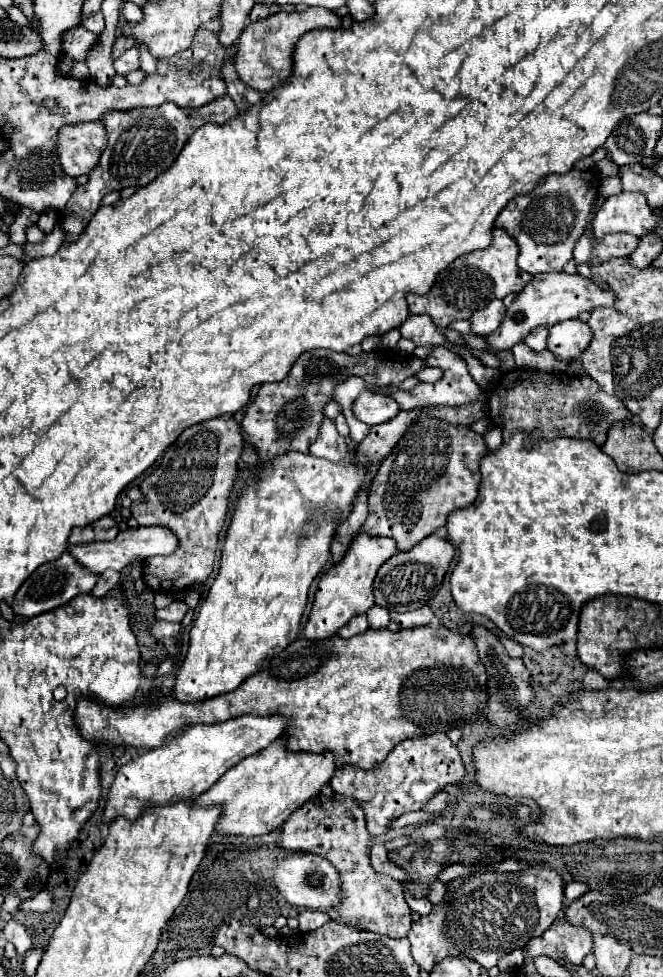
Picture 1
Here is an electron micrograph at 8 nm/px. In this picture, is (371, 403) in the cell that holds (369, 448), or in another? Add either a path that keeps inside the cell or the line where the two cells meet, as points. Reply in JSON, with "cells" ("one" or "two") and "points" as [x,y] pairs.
{"cells":"two","points":[[370,427],[383,424],[383,422],[387,422],[387,420],[394,418],[400,412],[400,410]]}

